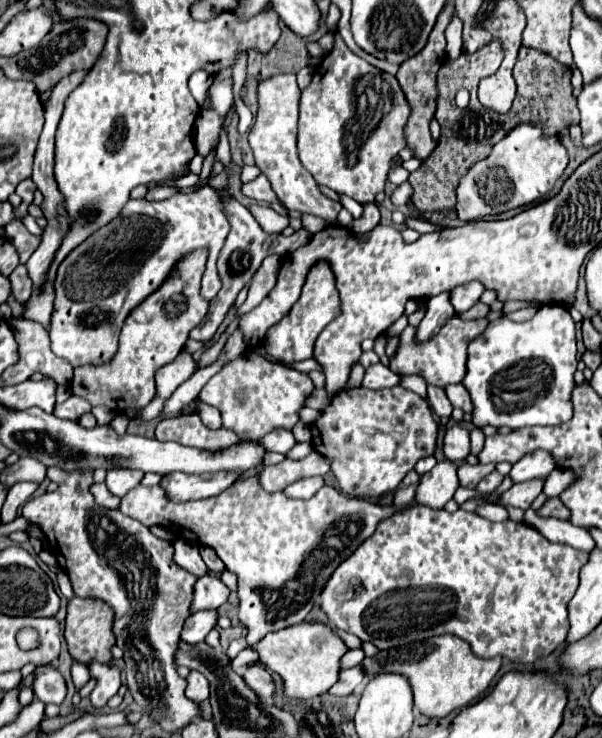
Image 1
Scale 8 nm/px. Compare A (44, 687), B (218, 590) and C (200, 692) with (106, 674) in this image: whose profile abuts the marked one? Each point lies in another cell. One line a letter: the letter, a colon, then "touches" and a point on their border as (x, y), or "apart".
A: apart
B: apart
C: apart

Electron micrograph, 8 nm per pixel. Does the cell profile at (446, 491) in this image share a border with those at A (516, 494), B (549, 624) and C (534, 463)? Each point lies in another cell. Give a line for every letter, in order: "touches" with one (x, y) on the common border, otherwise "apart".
A: apart
B: touches (429, 506)
C: apart

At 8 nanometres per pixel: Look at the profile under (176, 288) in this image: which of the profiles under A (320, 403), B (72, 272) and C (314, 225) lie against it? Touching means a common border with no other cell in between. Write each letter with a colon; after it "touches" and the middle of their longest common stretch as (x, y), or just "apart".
A: apart
B: touches (151, 294)
C: apart

